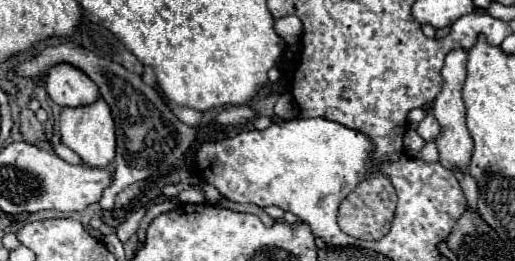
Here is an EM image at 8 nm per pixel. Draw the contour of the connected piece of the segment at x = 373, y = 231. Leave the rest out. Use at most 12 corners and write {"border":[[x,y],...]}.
{"border":[[380,172],[342,200],[338,224],[354,238],[390,230],[394,186]]}

